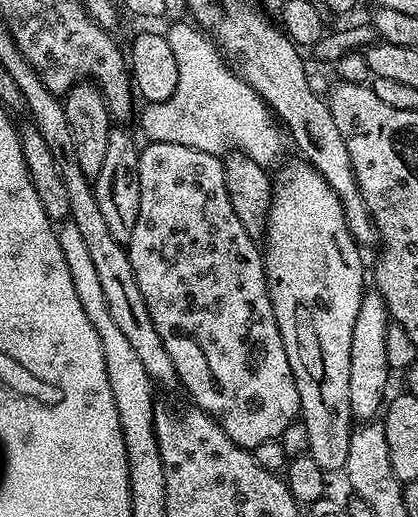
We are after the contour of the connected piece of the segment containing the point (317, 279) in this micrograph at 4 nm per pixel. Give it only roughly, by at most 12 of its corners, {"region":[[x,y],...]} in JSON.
{"region":[[274,174],[261,252],[307,453],[349,459],[365,292],[341,199]]}

